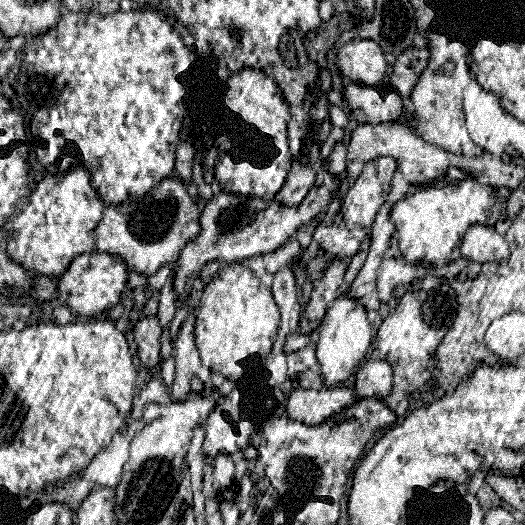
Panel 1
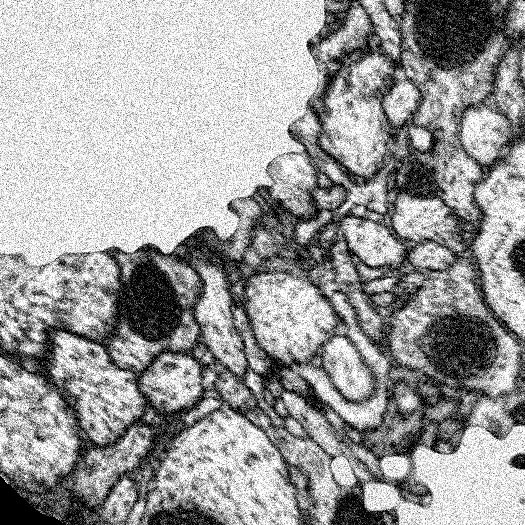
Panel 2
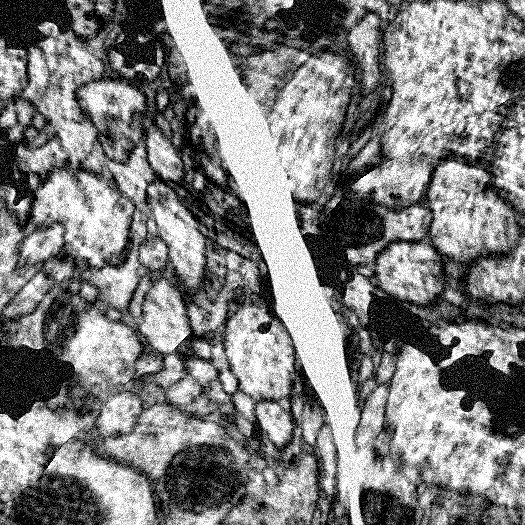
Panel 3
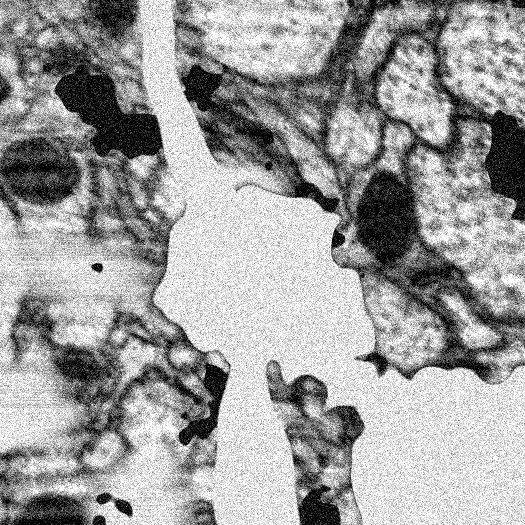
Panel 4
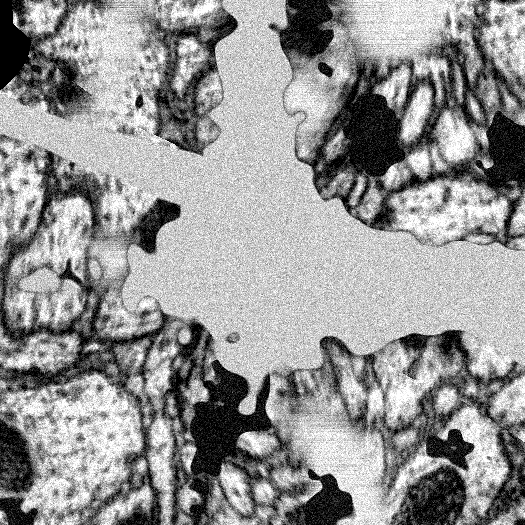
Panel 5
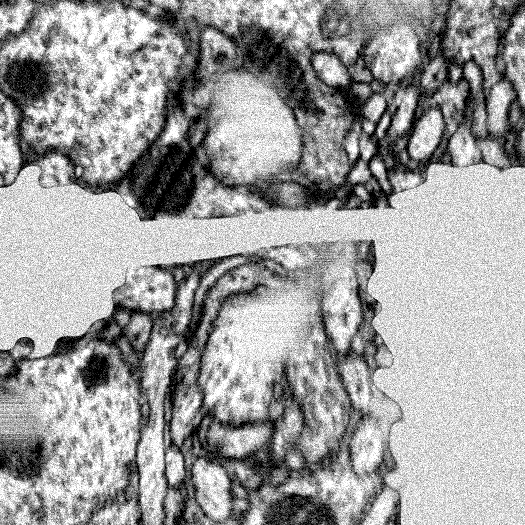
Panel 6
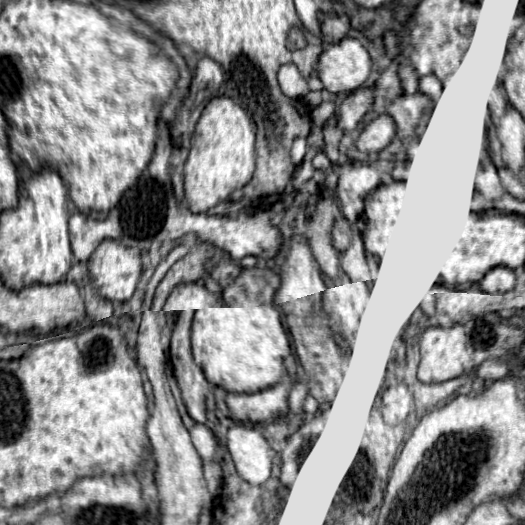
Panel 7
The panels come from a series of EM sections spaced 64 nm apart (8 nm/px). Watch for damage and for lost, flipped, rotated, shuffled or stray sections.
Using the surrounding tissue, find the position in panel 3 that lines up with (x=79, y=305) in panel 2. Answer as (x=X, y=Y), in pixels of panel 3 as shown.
(x=403, y=169)

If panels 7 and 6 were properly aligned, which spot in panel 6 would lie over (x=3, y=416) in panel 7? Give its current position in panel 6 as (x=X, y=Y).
(x=16, y=444)

